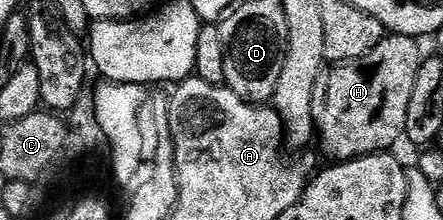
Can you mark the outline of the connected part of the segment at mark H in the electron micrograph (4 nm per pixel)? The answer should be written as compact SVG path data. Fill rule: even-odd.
M390 33L370 54L364 54L356 62L333 64L322 70L319 80L315 84L315 100L311 100L311 112L313 113L313 129L319 142L321 138L321 150L327 157L333 158L329 160L336 160L338 163L352 162L355 158L366 158L368 154L392 151L393 145L399 140L402 141L407 124L407 108L411 104L411 92L415 92L415 76L419 76L419 68L423 61L423 53L421 54L417 45L419 42L416 38L408 38L406 34Z

